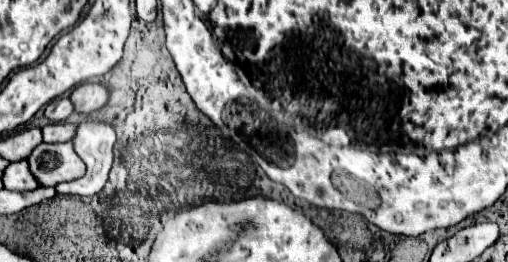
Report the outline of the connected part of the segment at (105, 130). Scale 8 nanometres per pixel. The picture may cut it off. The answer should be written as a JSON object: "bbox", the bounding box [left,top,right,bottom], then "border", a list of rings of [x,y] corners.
{"bbox":[56,120,116,196],"border":[[[100,120],[82,122],[74,136],[74,150],[88,166],[86,174],[78,180],[58,184],[56,192],[70,196],[98,194],[104,188],[108,172],[114,162],[114,142],[116,142],[116,132],[112,124]]]}

